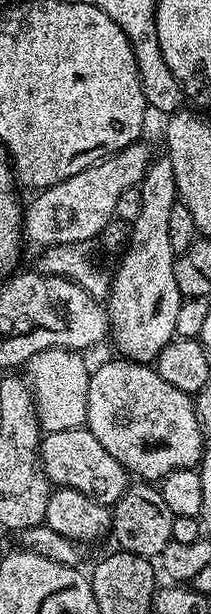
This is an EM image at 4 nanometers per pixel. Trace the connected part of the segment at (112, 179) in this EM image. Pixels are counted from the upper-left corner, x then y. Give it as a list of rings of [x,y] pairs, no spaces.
[[[138,141],[124,147],[119,153],[102,159],[100,163],[67,177],[59,185],[38,190],[23,213],[23,235],[37,246],[37,249],[55,245],[71,245],[96,240],[107,224],[114,222],[115,201],[127,189],[140,187],[150,163],[155,158],[149,152],[145,141]]]

